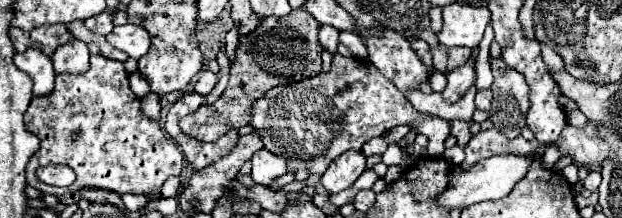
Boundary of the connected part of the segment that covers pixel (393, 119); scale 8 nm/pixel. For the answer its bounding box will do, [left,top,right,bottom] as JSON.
[251,52,449,174]

